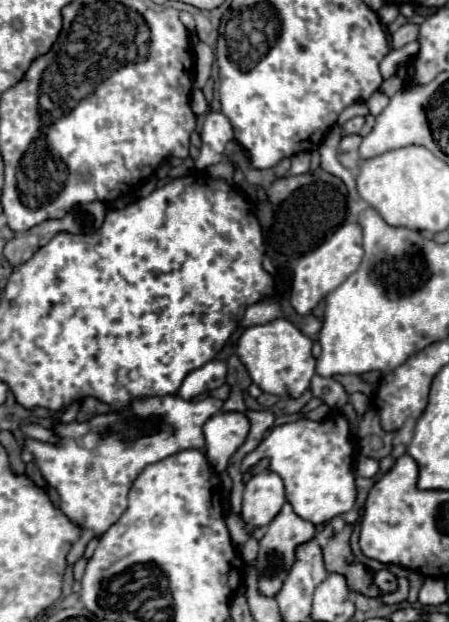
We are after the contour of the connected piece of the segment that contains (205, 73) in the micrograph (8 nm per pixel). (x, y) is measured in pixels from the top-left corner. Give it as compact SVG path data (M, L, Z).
M197 42L193 46L193 52L195 52L195 62L197 62L197 66L195 66L197 74L195 74L195 84L193 86L203 88L205 82L209 80L209 76L211 76L211 66L213 66L215 54L205 42Z

